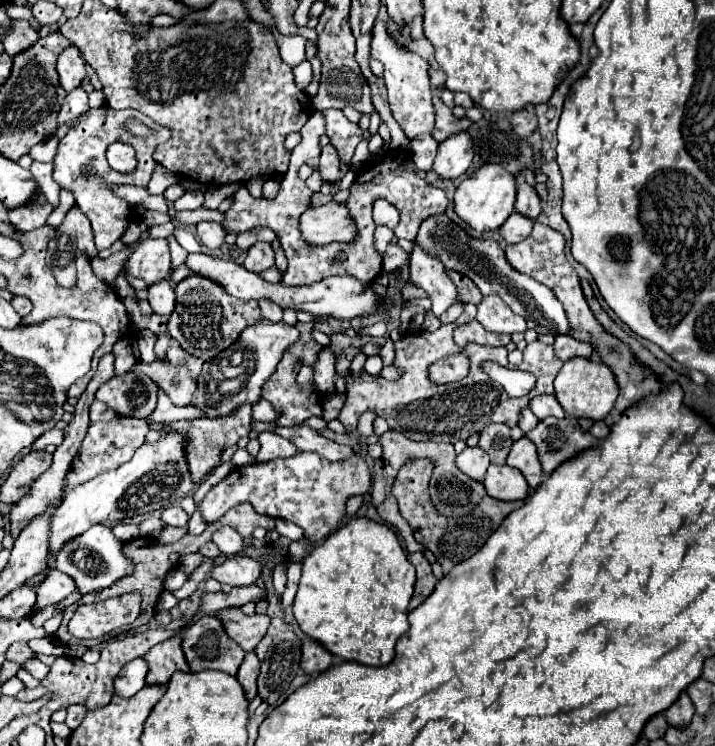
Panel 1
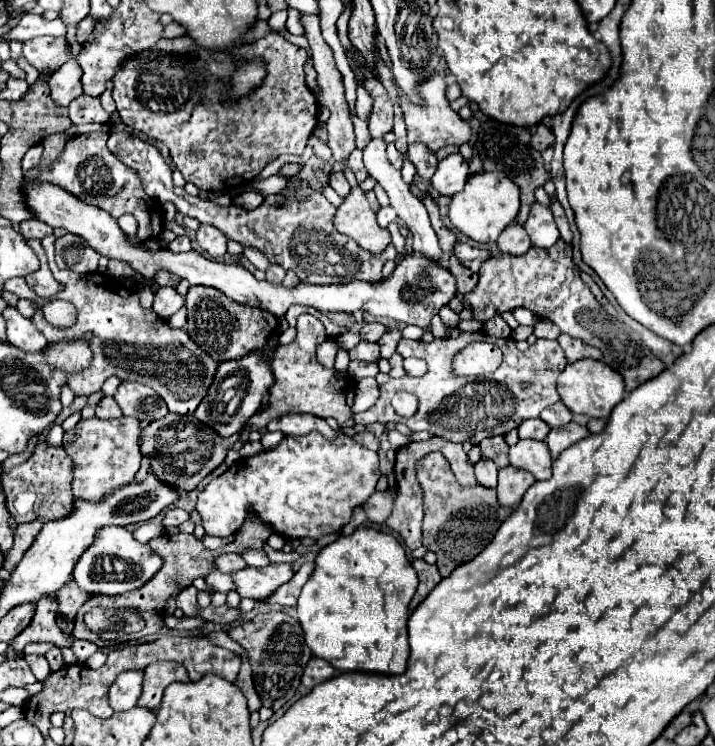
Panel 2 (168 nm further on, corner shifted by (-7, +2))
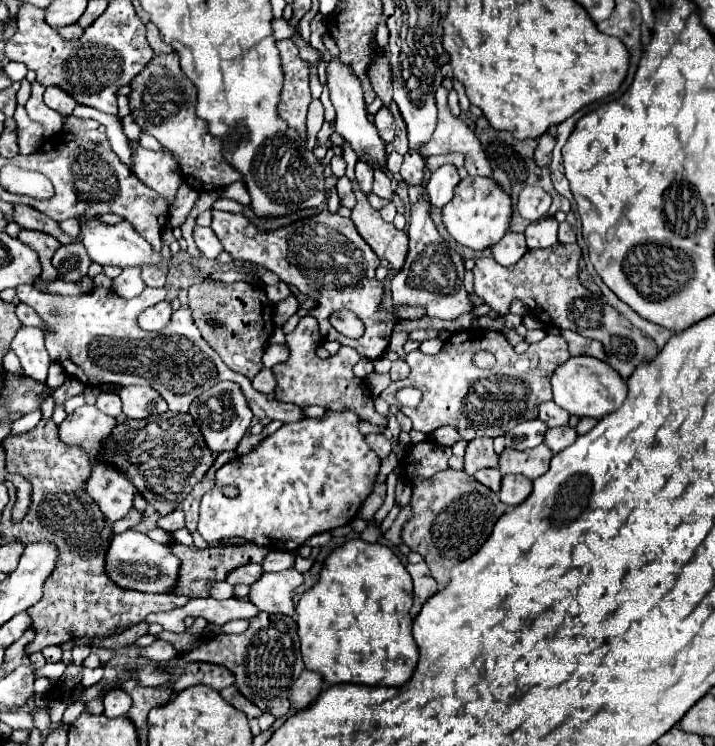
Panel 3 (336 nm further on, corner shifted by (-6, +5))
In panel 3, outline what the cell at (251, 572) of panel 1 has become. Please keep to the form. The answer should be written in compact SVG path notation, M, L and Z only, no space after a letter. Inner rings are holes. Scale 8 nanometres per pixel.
M287 568L273 574L261 574L251 586L249 600L263 612L269 614L295 614L291 592L303 582L303 576L295 568Z

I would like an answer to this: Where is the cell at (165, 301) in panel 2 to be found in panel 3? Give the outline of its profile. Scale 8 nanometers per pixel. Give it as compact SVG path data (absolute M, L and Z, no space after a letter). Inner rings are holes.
M161 300L153 306L149 306L141 316L139 316L139 326L145 328L145 330L161 330L169 318L173 314L173 308L171 308L171 302L169 300Z

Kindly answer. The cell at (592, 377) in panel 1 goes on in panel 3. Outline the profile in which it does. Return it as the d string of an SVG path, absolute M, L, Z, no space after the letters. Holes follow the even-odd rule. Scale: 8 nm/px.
M569 358L555 370L551 386L553 386L553 402L557 402L569 414L575 414L579 418L591 416L599 420L605 414L615 412L627 398L627 384L621 378L621 374L617 374L617 370L613 370L609 364L597 358Z

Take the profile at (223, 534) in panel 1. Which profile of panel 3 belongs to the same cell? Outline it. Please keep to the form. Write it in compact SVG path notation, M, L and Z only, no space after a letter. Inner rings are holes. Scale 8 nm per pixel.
M269 550L267 558L261 566L265 572L279 572L283 568L291 568L293 566L293 554L281 554L281 550L279 552Z

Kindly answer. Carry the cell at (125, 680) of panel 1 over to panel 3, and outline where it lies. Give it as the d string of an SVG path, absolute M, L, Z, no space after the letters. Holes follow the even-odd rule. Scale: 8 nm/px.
M113 688L105 694L103 698L105 704L105 716L107 718L117 718L117 716L125 716L131 708L131 698L123 688Z

